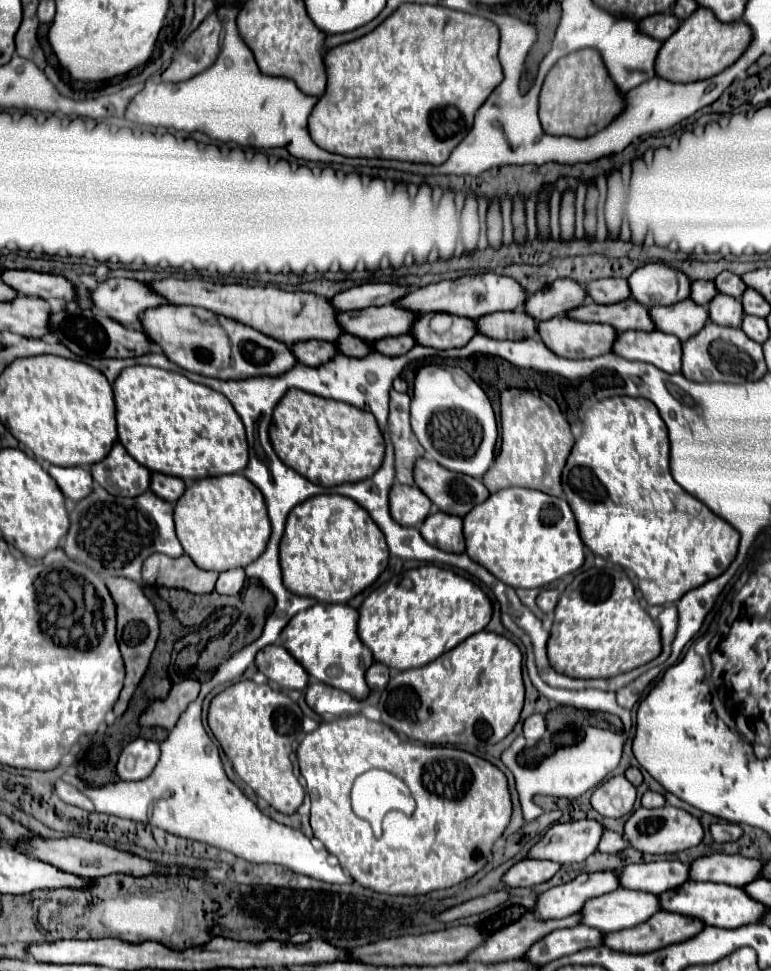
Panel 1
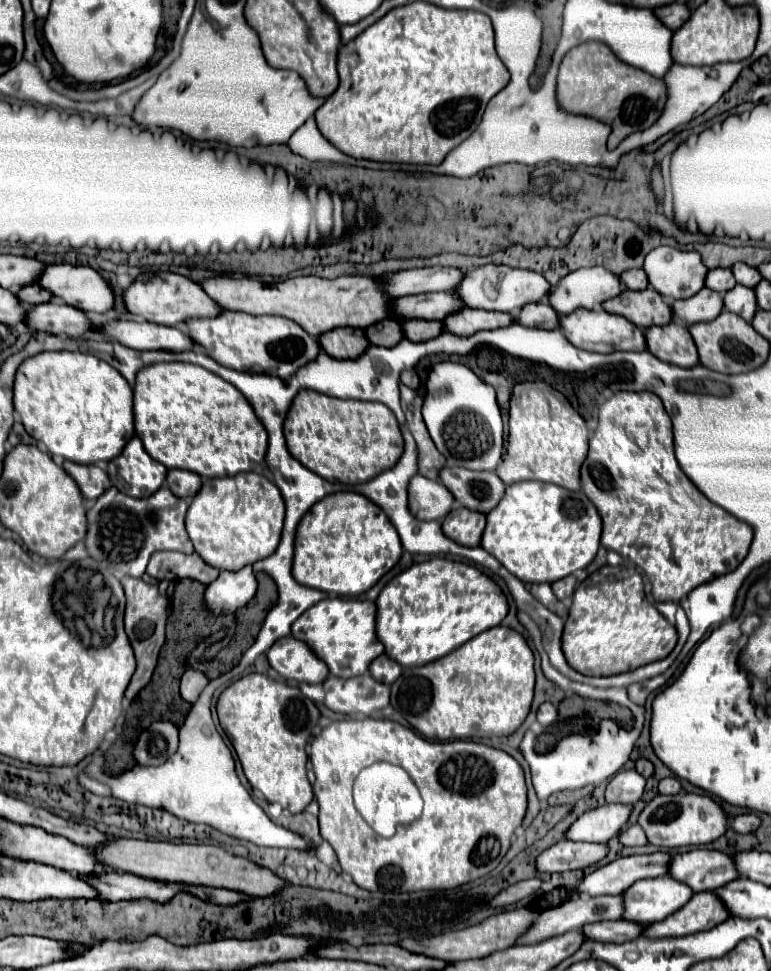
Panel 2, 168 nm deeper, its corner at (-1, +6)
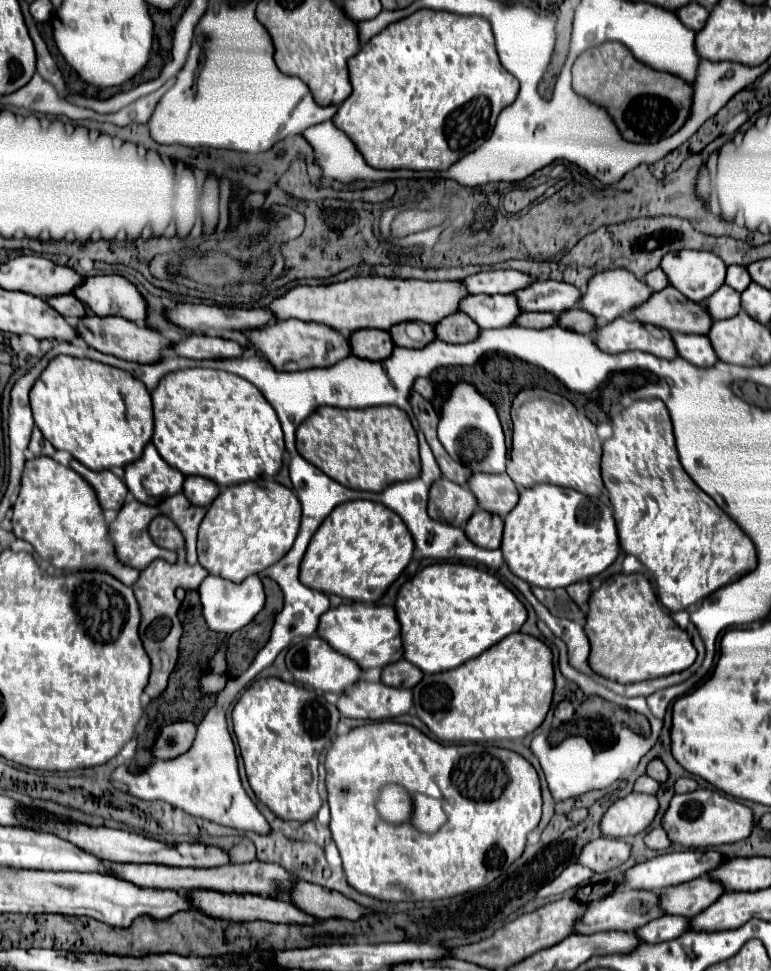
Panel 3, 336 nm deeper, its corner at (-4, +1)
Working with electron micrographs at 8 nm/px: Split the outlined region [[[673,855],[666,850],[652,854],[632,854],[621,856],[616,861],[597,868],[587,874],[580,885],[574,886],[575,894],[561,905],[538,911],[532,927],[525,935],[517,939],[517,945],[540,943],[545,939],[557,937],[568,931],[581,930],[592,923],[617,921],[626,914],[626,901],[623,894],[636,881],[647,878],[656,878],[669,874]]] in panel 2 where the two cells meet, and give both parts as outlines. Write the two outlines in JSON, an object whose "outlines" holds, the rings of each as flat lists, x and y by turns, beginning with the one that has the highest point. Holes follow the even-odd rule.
{"outlines":[[[666,850,652,854,621,856,616,861,587,874,580,885,574,886,575,894,624,894,636,881,669,874,672,857,673,855]],[[574,894,561,905,553,906,543,911,538,911,532,927,525,935,517,939,517,945,528,945,540,943,545,939,557,937,568,931,581,930,584,926,592,923,617,921,624,918,626,914,626,901,621,895,597,895]]]}

